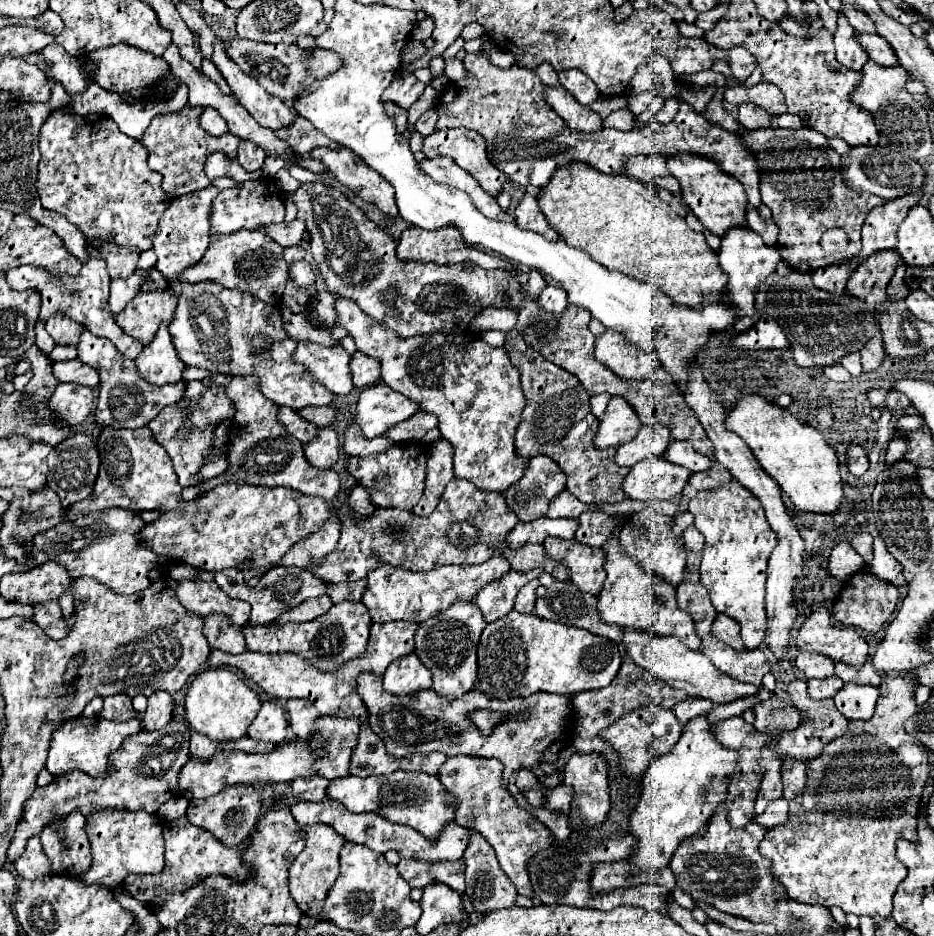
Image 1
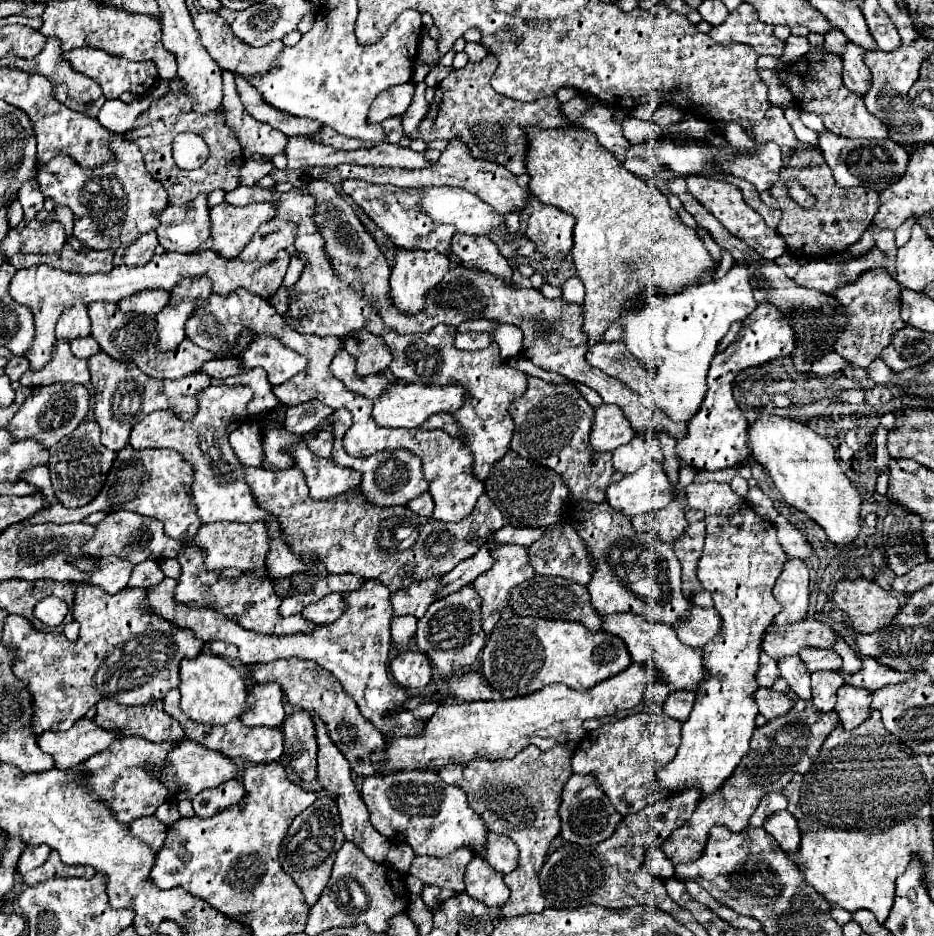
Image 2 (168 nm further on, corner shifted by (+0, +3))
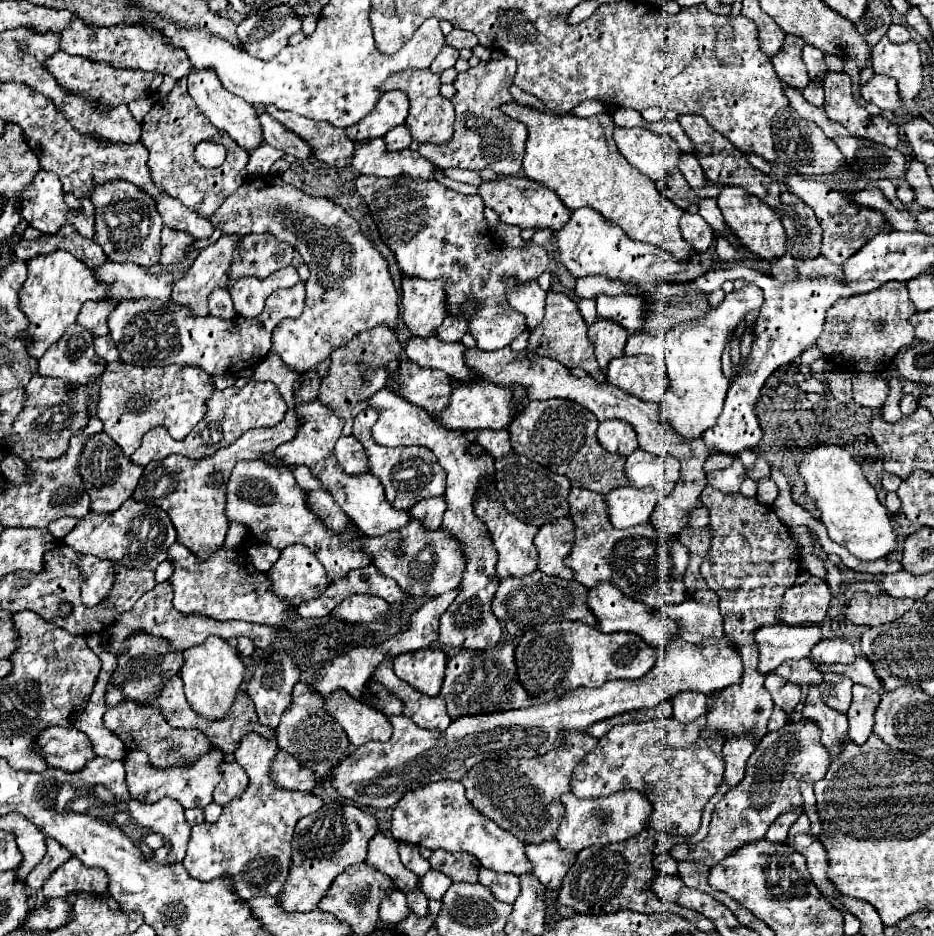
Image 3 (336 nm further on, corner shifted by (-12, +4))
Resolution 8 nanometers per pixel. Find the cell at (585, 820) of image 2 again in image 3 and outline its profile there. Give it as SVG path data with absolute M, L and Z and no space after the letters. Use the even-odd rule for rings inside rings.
M618 791L596 799L578 799L574 793L566 793L562 797L562 803L566 807L566 817L560 823L556 841L568 853L578 853L592 845L626 841L628 837L634 837L636 833L644 831L648 825L648 817L652 815L650 803L638 791Z

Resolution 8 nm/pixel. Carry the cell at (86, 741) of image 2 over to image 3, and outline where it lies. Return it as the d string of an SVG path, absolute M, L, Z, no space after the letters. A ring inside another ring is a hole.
M74 725L44 729L38 735L36 745L48 767L64 771L82 769L96 755L88 735L78 731Z

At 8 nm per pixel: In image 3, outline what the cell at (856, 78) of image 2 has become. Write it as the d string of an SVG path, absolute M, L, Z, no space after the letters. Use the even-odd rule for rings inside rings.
M872 75L872 79L868 79L862 89L860 89L862 97L868 103L874 103L878 107L884 107L888 111L896 111L900 107L900 99L898 89L896 89L896 81L892 77L884 77L884 75Z

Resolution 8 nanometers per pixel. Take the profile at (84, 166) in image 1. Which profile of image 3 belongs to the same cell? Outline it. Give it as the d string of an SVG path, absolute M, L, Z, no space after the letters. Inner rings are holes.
M106 181L104 185L94 185L88 199L94 205L96 211L96 237L94 241L102 245L106 257L110 261L132 261L136 265L154 265L160 259L160 231L164 227L160 213L156 211L156 201L152 201L152 195L144 193L144 189L136 189L136 185L128 181Z

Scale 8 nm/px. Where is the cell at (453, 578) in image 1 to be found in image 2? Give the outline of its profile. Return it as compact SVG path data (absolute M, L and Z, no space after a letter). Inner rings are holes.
M430 578L424 582L414 582L408 590L400 590L400 594L392 594L392 606L396 616L416 616L422 618L428 606L434 602L436 590L440 586L440 578Z

